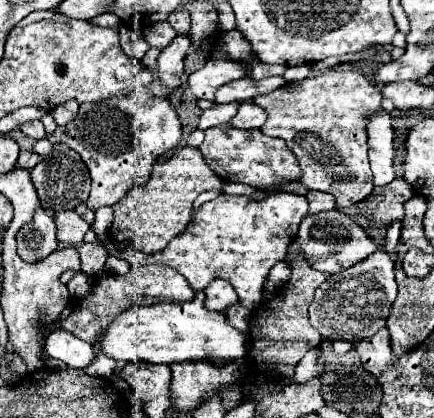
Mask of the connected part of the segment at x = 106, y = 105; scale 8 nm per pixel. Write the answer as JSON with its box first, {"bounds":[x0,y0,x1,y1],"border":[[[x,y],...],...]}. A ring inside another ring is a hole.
{"bounds":[49,90,181,210],"border":[[[141,90],[131,92],[129,96],[101,100],[101,104],[81,104],[77,118],[65,126],[57,126],[49,140],[53,144],[67,144],[83,158],[93,180],[85,204],[97,210],[99,206],[119,202],[129,188],[149,180],[157,156],[179,144],[181,120],[167,98],[157,98],[147,90]]]}

